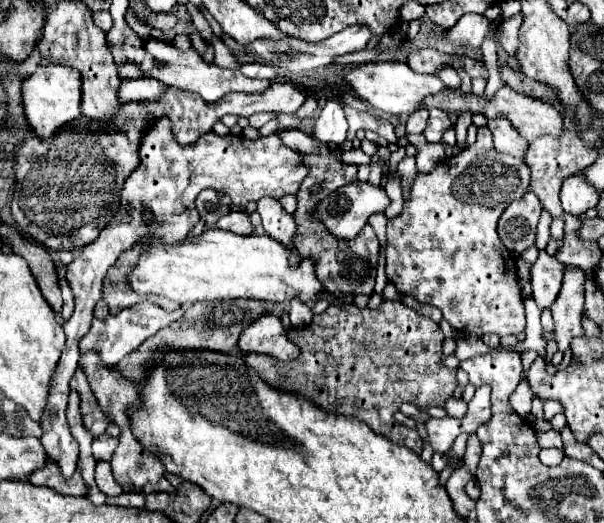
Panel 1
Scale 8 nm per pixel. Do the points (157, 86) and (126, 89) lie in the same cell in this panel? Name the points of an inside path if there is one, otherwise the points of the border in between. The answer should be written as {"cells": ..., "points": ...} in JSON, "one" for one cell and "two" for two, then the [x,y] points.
{"cells":"one","points":[[141,89]]}

